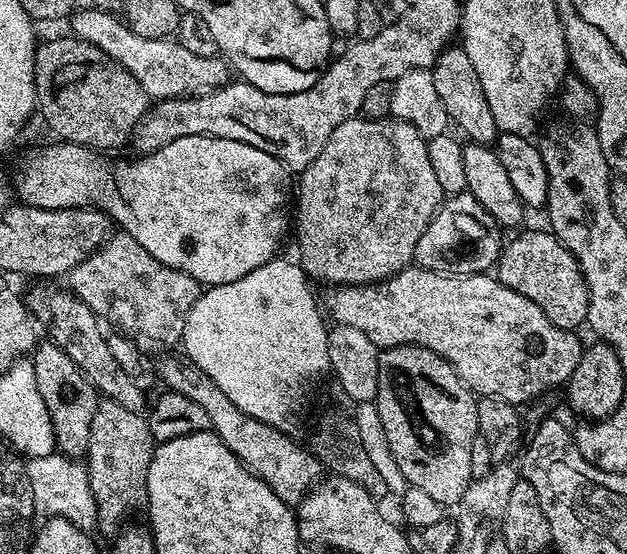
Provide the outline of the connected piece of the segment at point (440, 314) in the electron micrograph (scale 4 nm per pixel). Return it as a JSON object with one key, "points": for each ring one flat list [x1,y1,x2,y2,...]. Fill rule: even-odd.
{"points":[[408,266,379,284,340,284,328,292,331,293,327,296,327,304,325,300,325,308,329,316,331,311,330,319,335,324,361,330,361,334,380,350,406,344,433,350,433,354,441,354,441,358,454,366,456,374,472,392,480,397,499,396,516,406,523,406,526,400,541,395,546,388,566,385,573,370,577,370,585,347,584,341,579,341,572,329,553,326,553,322,541,314,541,306,529,302,525,294,509,290,509,286,491,274,458,276]]}

